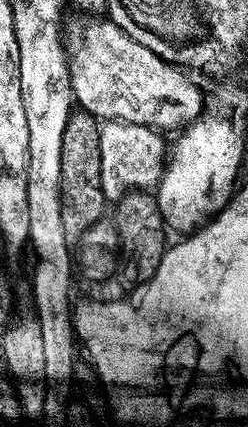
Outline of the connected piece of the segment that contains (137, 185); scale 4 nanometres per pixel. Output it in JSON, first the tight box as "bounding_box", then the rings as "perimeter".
{"bounding_box":[100,121,166,199],"perimeter":[[[104,121],[100,126],[100,186],[105,198],[119,199],[126,191],[152,191],[160,183],[166,168],[166,141],[149,125]]]}

